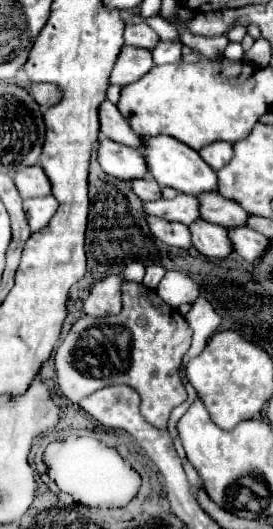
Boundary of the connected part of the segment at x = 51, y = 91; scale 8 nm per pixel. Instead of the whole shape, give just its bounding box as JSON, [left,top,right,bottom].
[29,84,61,106]

